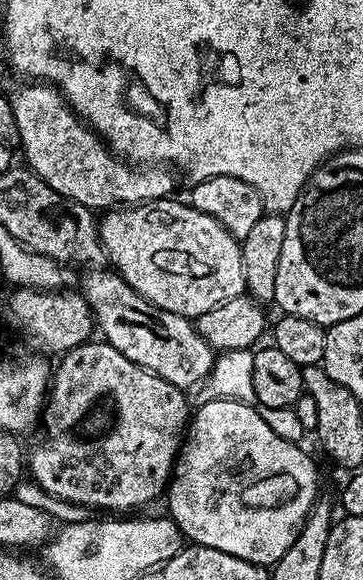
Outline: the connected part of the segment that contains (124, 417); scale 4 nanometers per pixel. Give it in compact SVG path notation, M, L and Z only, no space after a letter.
M89 339L83 345L69 349L59 358L60 366L55 366L50 377L50 388L46 394L46 404L42 409L42 426L44 425L44 438L37 443L26 457L26 469L31 480L40 485L42 491L48 492L58 499L68 500L70 503L84 505L91 511L108 509L104 511L136 511L139 505L148 505L156 496L165 492L166 486L172 476L177 456L182 444L182 438L186 432L186 426L190 420L190 408L185 390L166 383L158 375L130 363L122 351L114 351L108 342L103 339Z

